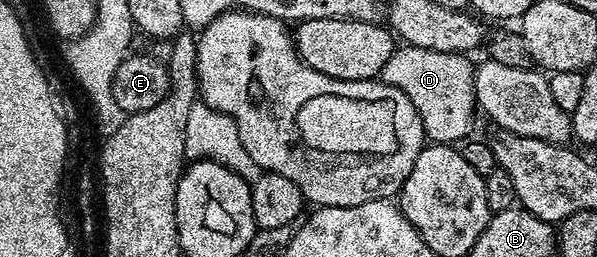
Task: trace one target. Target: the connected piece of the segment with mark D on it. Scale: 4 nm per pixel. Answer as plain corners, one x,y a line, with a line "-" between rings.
403,45
389,57
389,61
385,61
381,72
382,82
392,83
401,89
401,93
405,93
405,97
409,97
409,101
413,101
423,122
424,136
432,144
458,144
464,138
463,131
469,130
475,123
476,64
467,59
470,58
466,54
426,51
420,47

